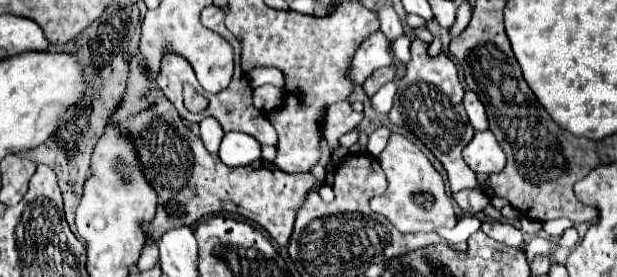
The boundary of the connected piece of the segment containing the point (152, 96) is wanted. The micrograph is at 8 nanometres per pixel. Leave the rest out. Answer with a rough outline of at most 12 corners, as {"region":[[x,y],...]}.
{"region":[[130,62],[112,120],[130,132],[160,240],[228,210],[288,246],[316,186],[264,160],[228,168]]}

